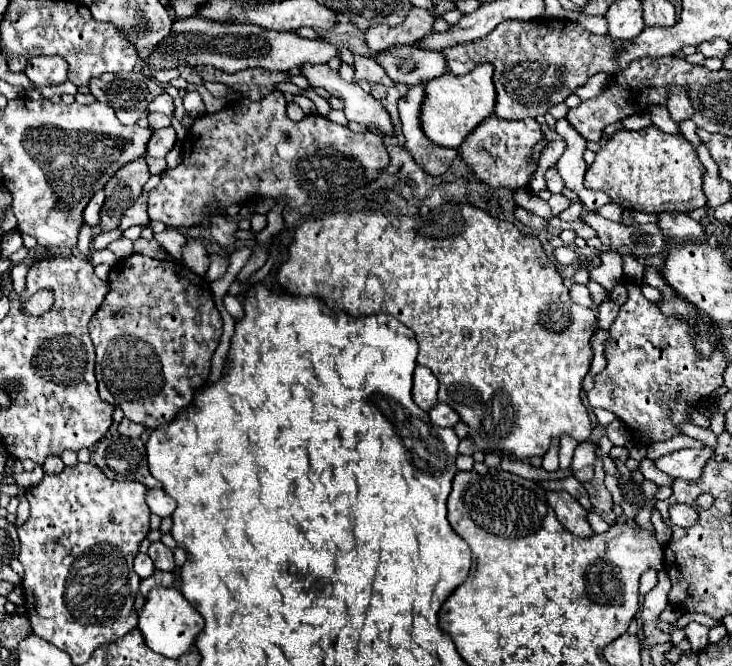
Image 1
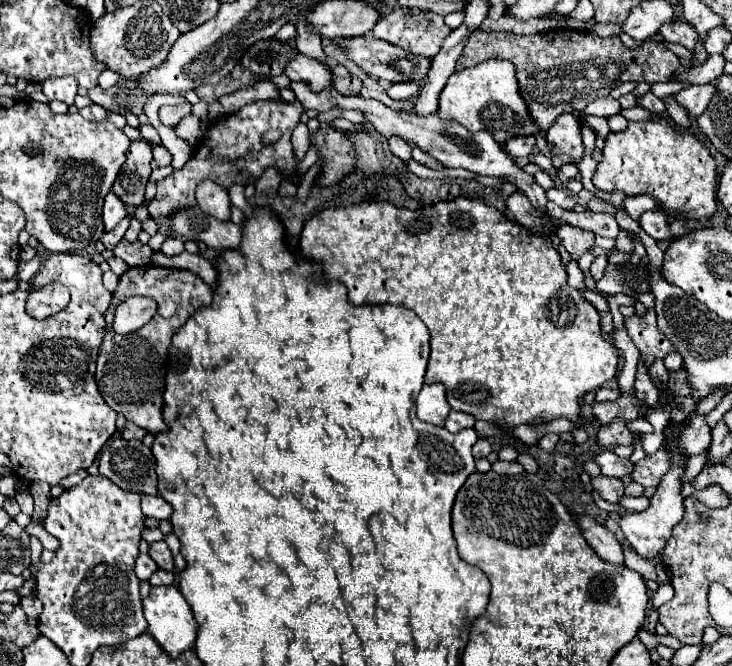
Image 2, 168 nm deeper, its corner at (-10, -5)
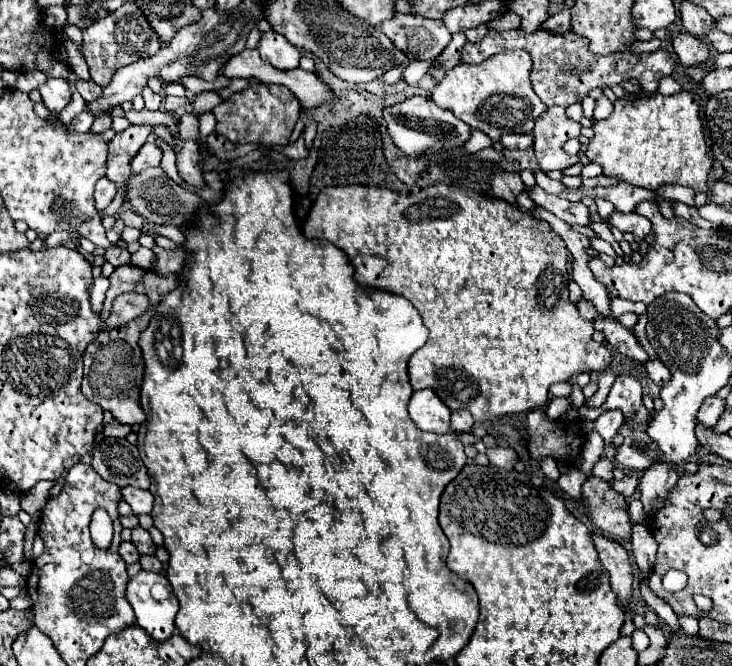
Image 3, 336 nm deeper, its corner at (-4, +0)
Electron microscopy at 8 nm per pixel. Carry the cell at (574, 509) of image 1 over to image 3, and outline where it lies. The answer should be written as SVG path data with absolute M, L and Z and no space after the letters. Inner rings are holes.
M592 533L600 563L606 567L606 571L610 573L610 583L614 593L618 595L620 603L624 605L624 611L628 613L628 603L630 603L630 595L632 595L632 567L630 567L630 559L626 549L610 539L604 537L602 533Z

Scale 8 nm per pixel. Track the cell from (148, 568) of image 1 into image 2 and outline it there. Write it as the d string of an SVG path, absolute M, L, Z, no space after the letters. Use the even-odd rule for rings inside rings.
M140 554L140 556L136 558L136 568L134 568L134 572L136 572L136 576L138 576L140 580L148 580L156 568L158 568L156 562L152 562L152 558L150 558L148 554Z

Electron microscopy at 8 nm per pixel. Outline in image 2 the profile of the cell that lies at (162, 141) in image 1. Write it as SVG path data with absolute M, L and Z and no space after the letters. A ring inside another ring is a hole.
M154 146L154 158L152 158L152 168L160 168L160 166L168 166L172 162L172 156L168 154L168 150L164 146Z

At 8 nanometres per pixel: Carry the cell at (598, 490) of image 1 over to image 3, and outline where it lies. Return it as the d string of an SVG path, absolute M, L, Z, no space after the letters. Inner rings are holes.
M588 477L582 485L584 499L588 501L588 513L592 517L592 523L604 531L604 535L610 537L630 537L632 523L626 513L626 505L620 505L618 501L624 501L620 493L612 487L610 481Z

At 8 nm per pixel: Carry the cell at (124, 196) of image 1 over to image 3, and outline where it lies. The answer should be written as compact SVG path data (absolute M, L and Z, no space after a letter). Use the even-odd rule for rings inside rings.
M130 125L126 131L116 133L116 137L110 141L108 149L108 179L116 185L126 185L126 181L134 175L130 161L142 149L142 145L148 141L148 135L152 133L152 127L148 125Z

